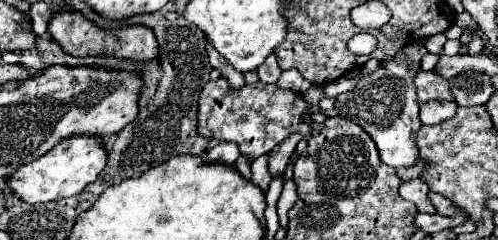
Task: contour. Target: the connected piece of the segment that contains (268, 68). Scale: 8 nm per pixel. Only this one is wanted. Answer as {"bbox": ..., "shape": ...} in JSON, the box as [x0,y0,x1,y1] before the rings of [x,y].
{"bbox":[256,54,282,82],"shape":[[[270,54],[270,56],[266,58],[266,62],[264,62],[256,72],[258,72],[260,82],[276,82],[276,80],[280,78],[280,74],[282,74],[282,70],[280,70],[274,54]]]}

